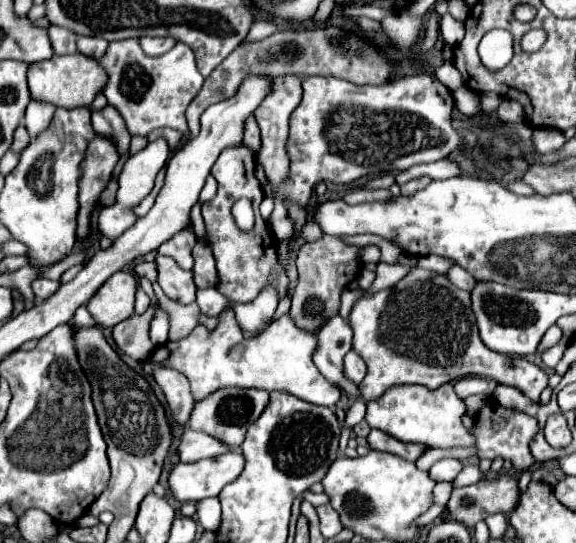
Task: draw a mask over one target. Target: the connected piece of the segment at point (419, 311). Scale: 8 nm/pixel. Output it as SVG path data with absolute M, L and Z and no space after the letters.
M412 268L412 272L394 288L362 294L352 306L348 322L354 330L352 350L364 358L368 368L366 378L360 384L364 400L380 398L384 390L394 384L422 384L434 390L440 384L468 374L516 386L534 402L540 400L542 390L548 386L548 374L536 364L522 356L514 356L510 368L510 356L494 352L482 344L476 318L470 308L470 294L450 284L444 274Z

